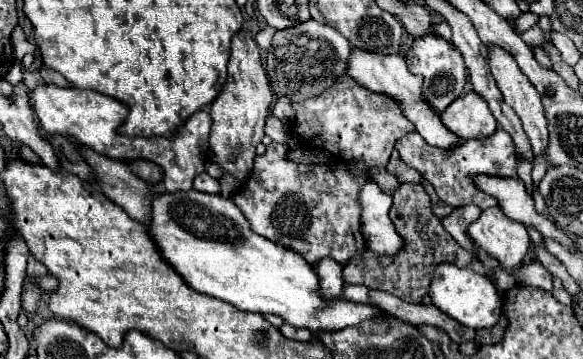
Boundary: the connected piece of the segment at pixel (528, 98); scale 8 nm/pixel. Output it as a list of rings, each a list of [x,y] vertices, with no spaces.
[[[492,48],[490,50],[490,56],[488,56],[488,64],[490,64],[490,72],[498,84],[498,90],[502,92],[504,96],[504,102],[514,108],[514,112],[518,114],[518,118],[522,120],[522,126],[524,126],[524,132],[528,134],[530,138],[530,144],[532,144],[532,154],[534,156],[542,156],[546,152],[546,146],[548,146],[548,122],[546,122],[546,114],[542,110],[542,100],[540,100],[540,94],[536,92],[536,88],[530,84],[530,80],[520,72],[520,68],[516,66],[514,58],[500,50],[500,48]]]

